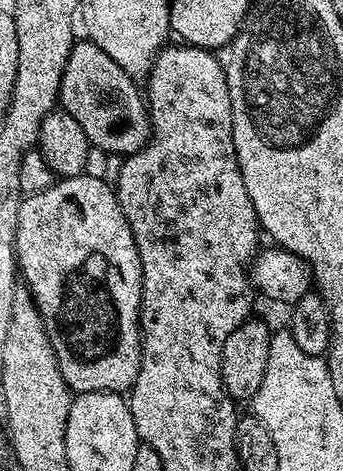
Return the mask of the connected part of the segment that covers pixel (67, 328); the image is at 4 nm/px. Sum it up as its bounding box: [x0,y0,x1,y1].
[16,172,142,394]

